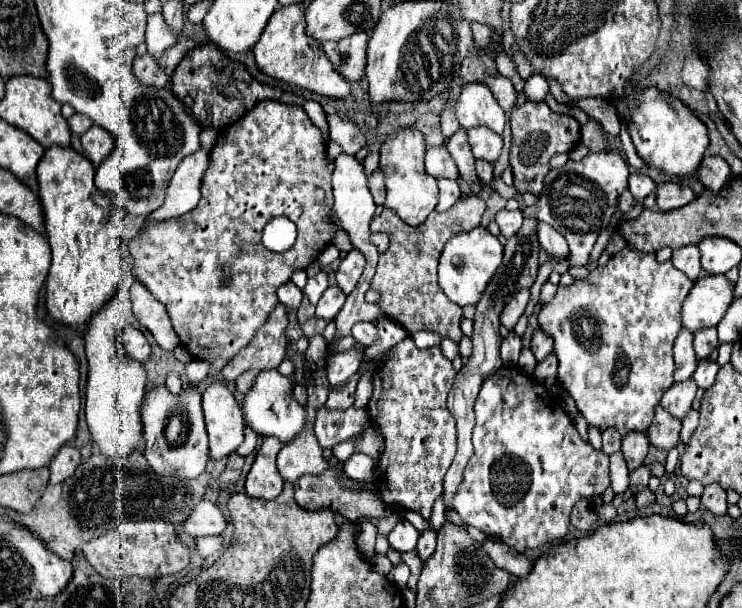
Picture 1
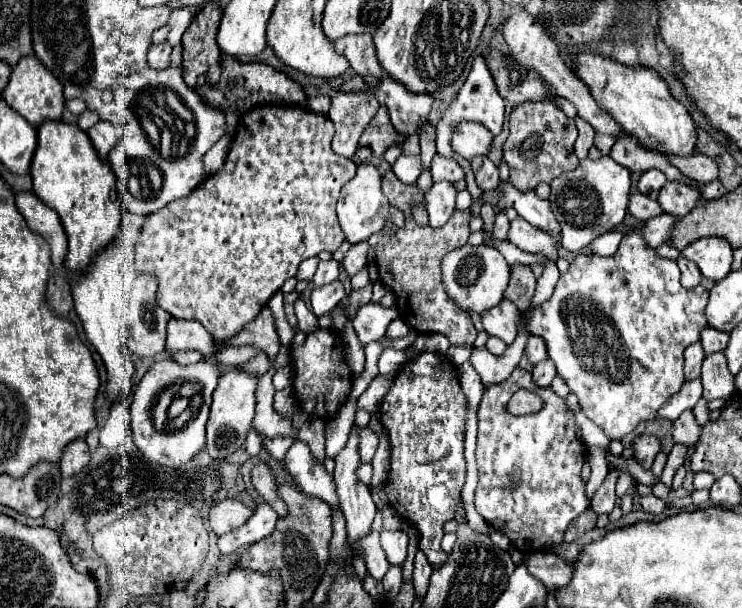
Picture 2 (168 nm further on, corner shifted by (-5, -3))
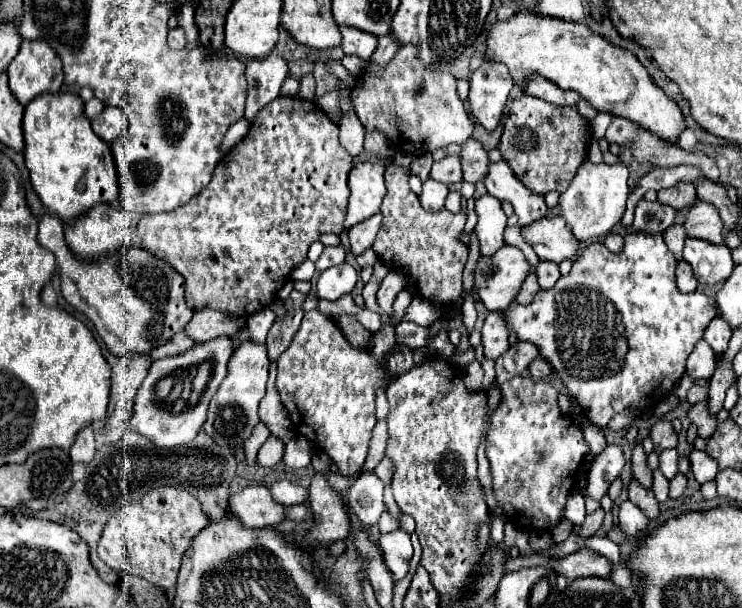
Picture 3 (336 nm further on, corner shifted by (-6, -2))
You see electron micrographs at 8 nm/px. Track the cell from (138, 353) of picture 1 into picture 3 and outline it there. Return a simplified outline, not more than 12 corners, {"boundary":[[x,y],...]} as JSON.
{"boundary":[[39,221],[65,301],[117,357],[151,353],[195,313],[185,279],[141,245],[73,257]]}

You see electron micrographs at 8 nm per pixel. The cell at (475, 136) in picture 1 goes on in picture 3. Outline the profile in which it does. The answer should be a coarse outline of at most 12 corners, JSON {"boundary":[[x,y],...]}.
{"boundary":[[415,45],[369,59],[351,89],[365,133],[403,153],[463,145],[473,123],[451,73]]}

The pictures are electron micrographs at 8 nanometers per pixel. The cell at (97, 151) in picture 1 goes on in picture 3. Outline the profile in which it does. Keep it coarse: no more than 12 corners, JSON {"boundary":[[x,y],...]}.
{"boundary":[[107,105],[91,121],[95,135],[113,143],[127,129],[123,109]]}

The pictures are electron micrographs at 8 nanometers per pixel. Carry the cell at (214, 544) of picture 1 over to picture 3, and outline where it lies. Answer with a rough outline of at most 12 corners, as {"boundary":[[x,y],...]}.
{"boundary":[[275,481],[271,493],[277,501],[299,505],[309,489],[301,483]]}

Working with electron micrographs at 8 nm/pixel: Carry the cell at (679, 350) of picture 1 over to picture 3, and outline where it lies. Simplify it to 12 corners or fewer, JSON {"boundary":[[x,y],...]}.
{"boundary":[[705,341],[695,345],[687,359],[687,375],[709,379],[717,355]]}

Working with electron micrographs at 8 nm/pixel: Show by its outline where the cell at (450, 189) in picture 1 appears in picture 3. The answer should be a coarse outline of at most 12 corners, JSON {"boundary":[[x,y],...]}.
{"boundary":[[423,181],[419,195],[423,209],[443,209],[447,193],[445,183]]}

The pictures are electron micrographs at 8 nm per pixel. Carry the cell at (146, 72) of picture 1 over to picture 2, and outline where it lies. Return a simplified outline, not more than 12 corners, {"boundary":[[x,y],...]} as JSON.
{"boundary":[[168,42],[150,46],[148,64],[154,70],[170,66],[172,46]]}

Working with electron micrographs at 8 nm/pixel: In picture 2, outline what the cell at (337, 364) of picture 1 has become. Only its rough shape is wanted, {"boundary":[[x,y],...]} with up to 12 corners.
{"boundary":[[362,306],[352,320],[362,348],[386,336],[396,308]]}

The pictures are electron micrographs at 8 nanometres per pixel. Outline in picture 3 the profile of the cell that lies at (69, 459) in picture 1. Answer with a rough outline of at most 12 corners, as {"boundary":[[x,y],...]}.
{"boundary":[[93,427],[77,433],[71,445],[73,463],[89,463],[95,453]]}

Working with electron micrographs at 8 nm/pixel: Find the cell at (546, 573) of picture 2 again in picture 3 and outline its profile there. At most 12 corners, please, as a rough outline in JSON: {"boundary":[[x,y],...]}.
{"boundary":[[591,549],[555,561],[555,573],[609,577],[611,561]]}

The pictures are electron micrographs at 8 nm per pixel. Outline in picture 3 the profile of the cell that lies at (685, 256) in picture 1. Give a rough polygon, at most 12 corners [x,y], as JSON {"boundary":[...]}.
{"boundary":[[687,261],[677,263],[677,289],[693,293],[697,279]]}

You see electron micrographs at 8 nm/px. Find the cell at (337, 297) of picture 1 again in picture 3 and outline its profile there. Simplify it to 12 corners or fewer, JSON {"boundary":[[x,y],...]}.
{"boundary":[[349,263],[321,273],[317,297],[351,293],[357,271]]}

